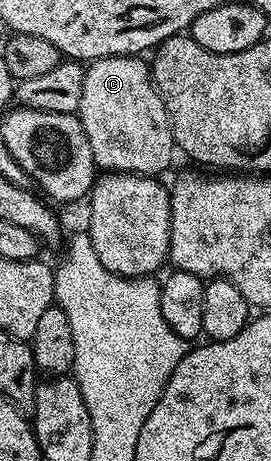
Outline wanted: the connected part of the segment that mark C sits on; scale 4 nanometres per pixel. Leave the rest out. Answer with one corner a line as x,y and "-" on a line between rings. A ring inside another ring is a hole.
116,56
96,58
86,66
84,92
80,96
80,108
76,117
88,136
94,165
103,171
158,176
161,175
161,170
169,168
170,161
176,155
170,117
166,115
162,95
154,87
151,67
147,63
145,66
142,61
138,56

